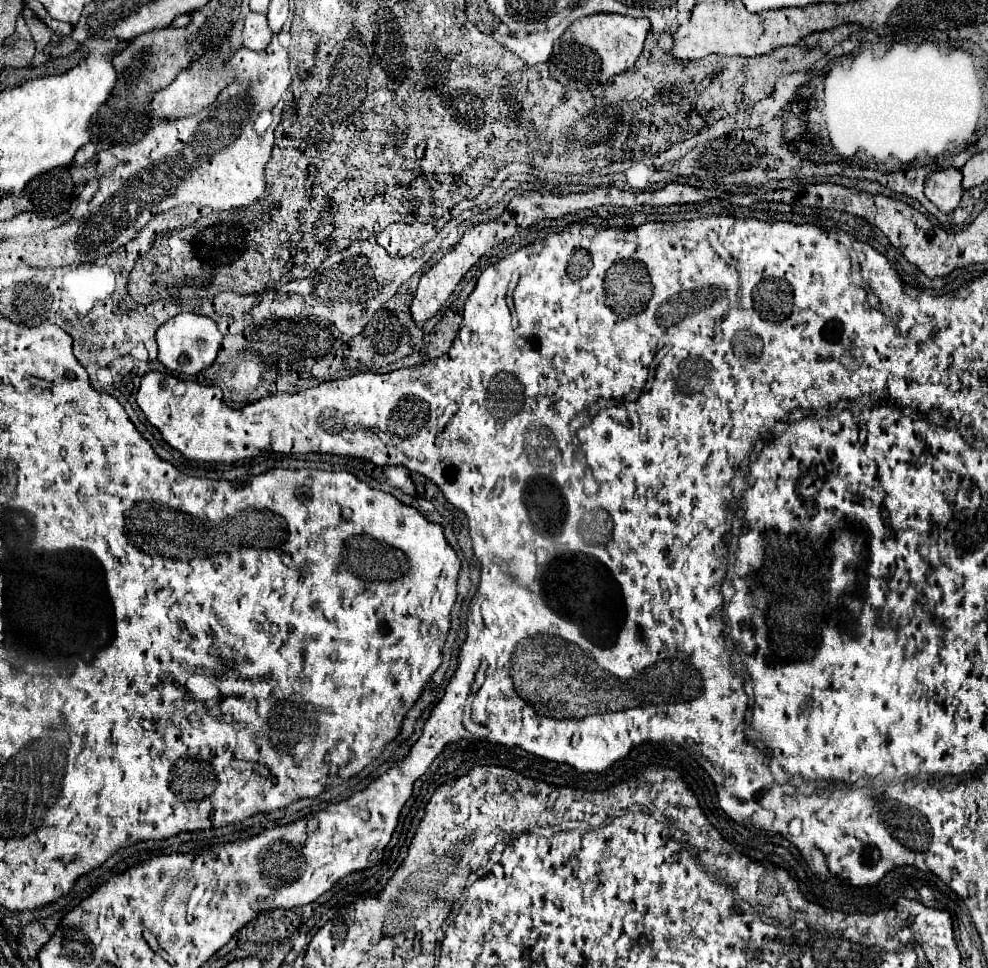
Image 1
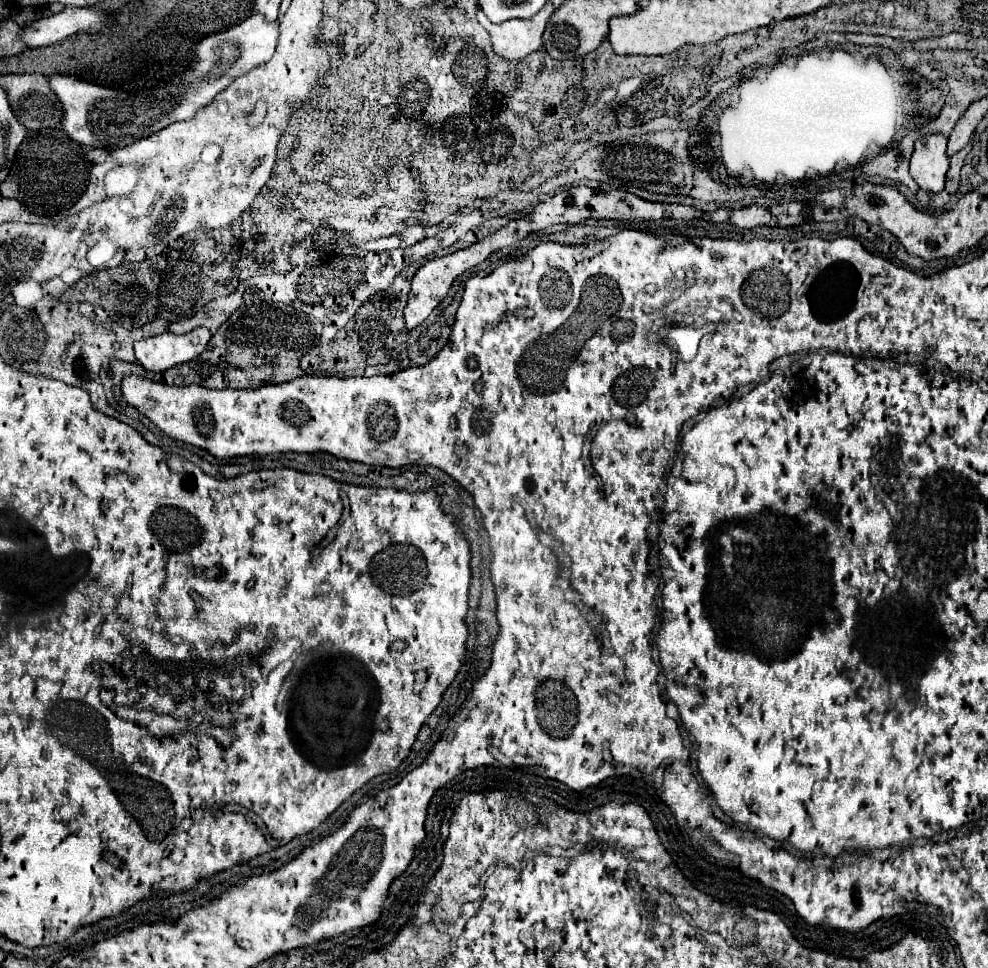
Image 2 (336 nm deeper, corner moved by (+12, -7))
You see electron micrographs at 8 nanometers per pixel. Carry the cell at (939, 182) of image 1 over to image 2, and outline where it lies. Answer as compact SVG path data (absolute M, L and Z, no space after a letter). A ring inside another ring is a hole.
M925 136L915 142L915 152L911 156L911 176L923 192L939 194L945 186L945 174L949 170L949 158L945 154L947 138Z

